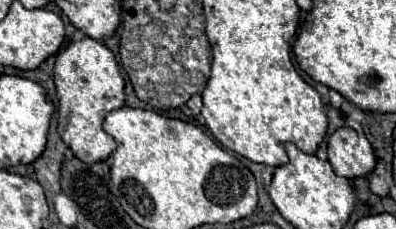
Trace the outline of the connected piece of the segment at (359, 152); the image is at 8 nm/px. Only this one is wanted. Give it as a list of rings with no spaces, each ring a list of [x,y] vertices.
[[[338,128],[328,138],[328,162],[338,176],[360,178],[374,170],[376,156],[364,134],[352,128]]]

